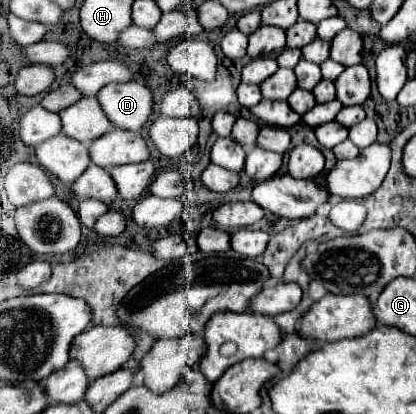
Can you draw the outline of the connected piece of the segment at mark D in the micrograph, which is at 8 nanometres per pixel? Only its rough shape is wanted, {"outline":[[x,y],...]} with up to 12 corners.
{"outline":[[134,80],[104,86],[98,102],[114,126],[140,132],[152,92]]}

